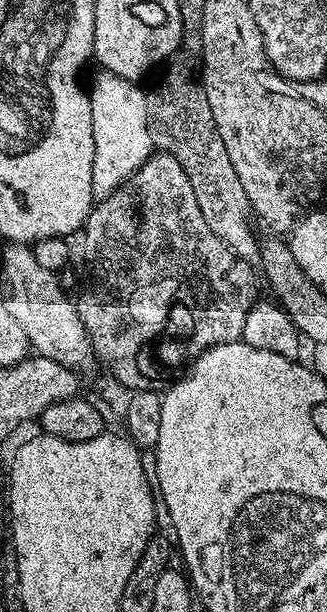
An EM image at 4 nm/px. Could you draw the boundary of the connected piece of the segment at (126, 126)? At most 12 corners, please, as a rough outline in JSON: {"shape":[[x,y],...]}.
{"shape":[[96,70],[93,193],[108,199],[153,153],[148,92]]}

